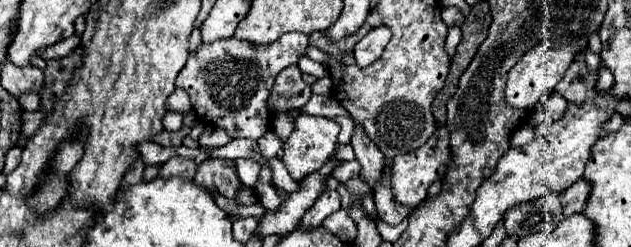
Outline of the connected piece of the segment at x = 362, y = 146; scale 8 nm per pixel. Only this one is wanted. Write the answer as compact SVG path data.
M355 127L351 143L353 143L353 149L355 149L355 159L363 167L361 179L369 187L379 185L379 181L383 177L383 169L385 169L385 157L383 157L383 153L377 149L377 145L373 145L373 141L369 141L365 137L365 133L363 133L361 127Z

